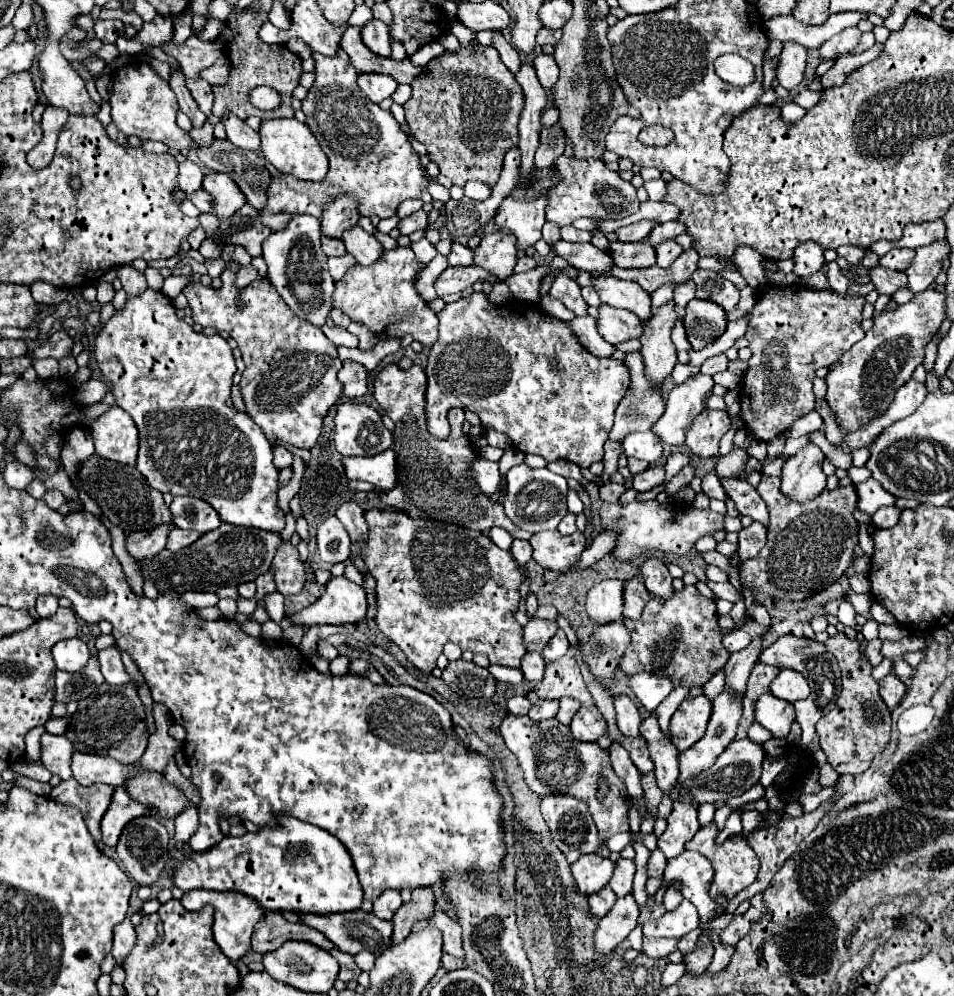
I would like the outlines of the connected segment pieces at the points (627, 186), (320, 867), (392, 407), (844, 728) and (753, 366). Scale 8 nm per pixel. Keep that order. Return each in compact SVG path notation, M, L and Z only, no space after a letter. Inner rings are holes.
M559 156L555 168L563 174L563 182L549 190L545 218L557 226L573 222L573 214L609 214L607 218L625 218L639 210L639 200L631 182L625 182L619 172L607 170L601 160L577 160L573 156ZM559 190L559 198L557 198Z
M279 818L275 826L261 826L257 832L247 832L241 838L225 836L215 848L195 854L187 852L181 866L173 872L175 886L181 890L213 890L213 892L239 892L253 898L265 910L291 910L291 912L311 912L311 914L333 914L333 912L349 912L361 906L363 890L359 886L359 878L355 874L355 866L351 862L351 854L347 848L335 838L327 834L327 830L319 830L319 826L311 826L307 822L299 822L297 818Z
M389 364L377 372L375 380L375 400L385 410L385 414L395 424L395 442L393 450L397 454L399 466L399 482L393 490L383 492L381 500L397 510L403 510L411 518L433 518L443 522L453 522L471 530L479 530L483 534L493 526L505 528L513 538L531 538L525 530L519 530L505 514L503 504L493 504L487 496L483 496L469 480L465 480L465 470L475 458L475 450L469 438L463 434L465 412L449 412L451 436L447 440L435 440L425 430L425 388L427 378L421 366L411 366L409 370L401 370L397 364Z
M839 632L837 636L831 636L825 642L827 650L837 658L841 676L843 676L843 690L837 698L835 708L825 714L817 722L817 732L821 736L821 748L827 754L827 762L839 772L839 774L863 774L873 756L881 752L891 736L891 712L885 706L885 702L879 696L879 684L871 676L871 664L863 658L861 646L857 638L849 638L845 632Z
M771 286L763 290L763 294L757 298L751 310L749 330L745 338L749 340L749 348L753 356L749 360L749 370L745 372L745 378L739 390L743 420L755 438L767 442L783 434L785 430L789 430L791 424L801 416L815 410L815 396L813 396L815 370L833 366L855 342L859 342L865 336L865 332L861 330L863 306L865 306L865 294L859 294L859 296L853 296L847 292L839 294L831 288L813 290L803 286L795 286L795 288Z

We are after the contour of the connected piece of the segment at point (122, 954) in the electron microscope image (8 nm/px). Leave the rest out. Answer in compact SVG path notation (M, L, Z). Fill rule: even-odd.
M125 918L125 920L119 924L119 928L115 928L115 940L113 940L113 950L111 950L111 954L113 954L113 958L117 960L119 966L121 966L121 964L125 962L125 958L131 954L131 950L133 950L133 946L135 946L135 938L137 938L135 926L131 924L129 918Z

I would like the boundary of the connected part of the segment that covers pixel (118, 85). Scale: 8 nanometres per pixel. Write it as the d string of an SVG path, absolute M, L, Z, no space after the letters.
M133 62L123 66L113 74L113 94L111 94L111 118L113 124L125 136L137 136L141 140L157 140L175 150L199 150L189 132L181 130L175 122L179 104L173 90L165 80L161 80L147 62Z

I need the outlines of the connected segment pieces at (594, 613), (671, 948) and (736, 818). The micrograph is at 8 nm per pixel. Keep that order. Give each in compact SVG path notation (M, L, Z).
M607 578L597 582L587 594L587 614L593 624L607 624L621 618L623 612L623 580Z
M643 938L643 952L645 952L649 958L655 958L655 960L669 958L669 954L677 950L677 942L679 942L679 940L675 940L675 938L661 938L661 940Z
M736 810L729 815L724 829L719 833L719 838L717 838L717 842L721 844L721 842L724 842L726 839L728 839L730 835L739 834L741 832L741 812L739 812L739 810Z

